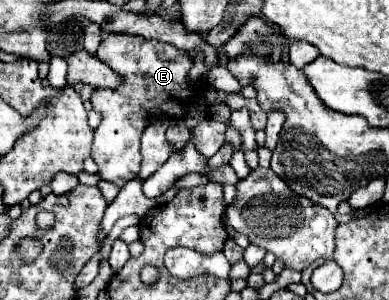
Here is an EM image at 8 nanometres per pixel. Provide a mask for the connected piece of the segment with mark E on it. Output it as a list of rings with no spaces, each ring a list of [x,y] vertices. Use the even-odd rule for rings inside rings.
[[[110,34],[102,40],[102,44],[96,52],[96,58],[100,62],[108,64],[120,76],[122,84],[118,88],[108,88],[108,90],[98,88],[98,96],[90,96],[92,108],[98,114],[102,114],[102,124],[96,128],[96,134],[94,134],[92,160],[98,164],[98,176],[102,180],[112,182],[118,188],[122,188],[126,182],[136,178],[140,172],[140,162],[142,162],[140,136],[146,130],[146,126],[150,124],[150,120],[158,114],[164,114],[168,118],[186,118],[188,114],[194,114],[194,112],[208,114],[208,104],[206,104],[206,98],[202,96],[206,86],[198,88],[196,84],[190,82],[190,68],[192,68],[194,60],[190,58],[190,54],[186,50],[174,48],[172,44],[164,44],[158,40],[146,40],[146,38],[128,36],[128,34]]]

